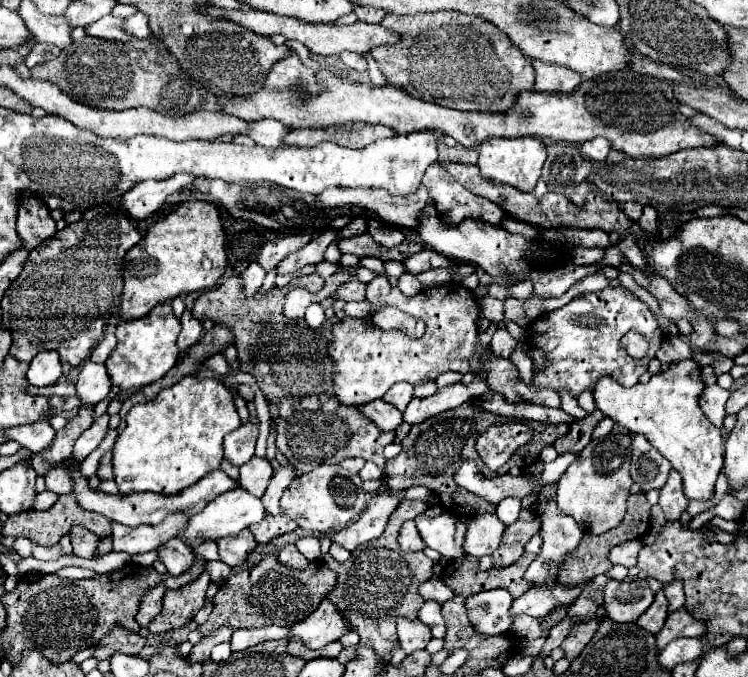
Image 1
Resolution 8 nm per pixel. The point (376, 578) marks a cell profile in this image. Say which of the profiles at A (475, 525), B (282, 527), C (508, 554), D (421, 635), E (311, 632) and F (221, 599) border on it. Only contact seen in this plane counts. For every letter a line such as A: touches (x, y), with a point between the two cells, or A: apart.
A: apart
B: apart
C: apart
D: touches (396, 626)
E: touches (338, 612)
F: touches (335, 576)

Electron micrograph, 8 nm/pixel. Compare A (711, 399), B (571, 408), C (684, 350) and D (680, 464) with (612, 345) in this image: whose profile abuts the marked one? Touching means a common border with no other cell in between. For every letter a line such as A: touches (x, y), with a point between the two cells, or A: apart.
A: apart
B: touches (569, 392)
C: touches (660, 346)
D: touches (615, 379)

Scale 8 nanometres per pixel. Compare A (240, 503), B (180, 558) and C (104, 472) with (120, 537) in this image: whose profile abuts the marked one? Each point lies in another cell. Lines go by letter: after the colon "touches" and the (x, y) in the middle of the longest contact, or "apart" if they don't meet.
A: touches (183, 528)
B: touches (165, 543)
C: apart

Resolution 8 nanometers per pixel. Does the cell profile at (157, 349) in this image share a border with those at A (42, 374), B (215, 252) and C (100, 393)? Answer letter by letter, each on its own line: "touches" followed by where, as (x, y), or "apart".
A: apart
B: touches (146, 314)
C: touches (107, 374)

